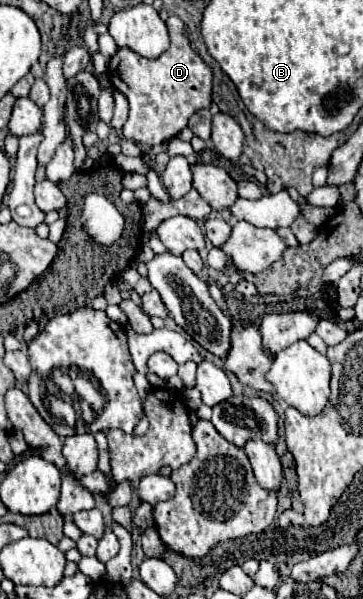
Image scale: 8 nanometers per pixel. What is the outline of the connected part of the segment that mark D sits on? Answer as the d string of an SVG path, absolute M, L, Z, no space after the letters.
M169 16L167 28L171 44L159 58L147 60L131 52L129 48L119 48L107 68L107 76L113 88L127 96L131 108L129 118L123 126L123 136L145 146L169 142L183 128L187 128L189 118L197 110L211 106L211 84L213 84L211 68L191 48L185 24L181 22L179 16Z

